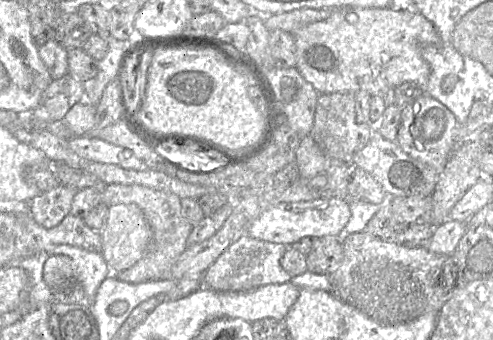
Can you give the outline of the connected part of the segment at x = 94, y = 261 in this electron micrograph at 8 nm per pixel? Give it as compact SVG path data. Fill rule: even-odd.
M65 244L56 245L47 253L66 255L72 259L75 264L75 280L82 284L90 308L101 283L113 274L102 253Z

